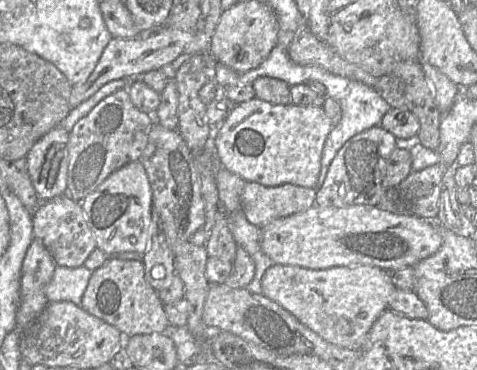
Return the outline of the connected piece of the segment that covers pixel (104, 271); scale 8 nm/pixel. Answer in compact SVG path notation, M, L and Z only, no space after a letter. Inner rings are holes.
M109 257L102 266L92 271L80 304L89 314L116 327L125 338L138 334L162 333L169 325L163 305L158 291L145 279L143 262L121 260L117 257Z

